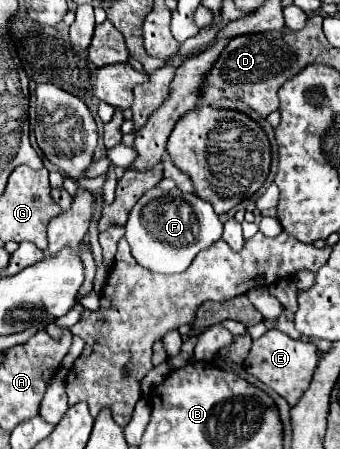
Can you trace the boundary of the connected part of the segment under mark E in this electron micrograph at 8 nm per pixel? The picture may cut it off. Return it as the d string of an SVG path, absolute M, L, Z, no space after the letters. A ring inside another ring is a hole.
M269 329L263 337L253 341L253 347L251 347L249 357L245 359L243 367L249 375L253 375L263 385L271 387L293 407L299 401L299 397L303 395L303 391L309 387L317 361L319 361L319 351L313 343L303 341L303 339L291 339L289 335L285 335L277 329Z

